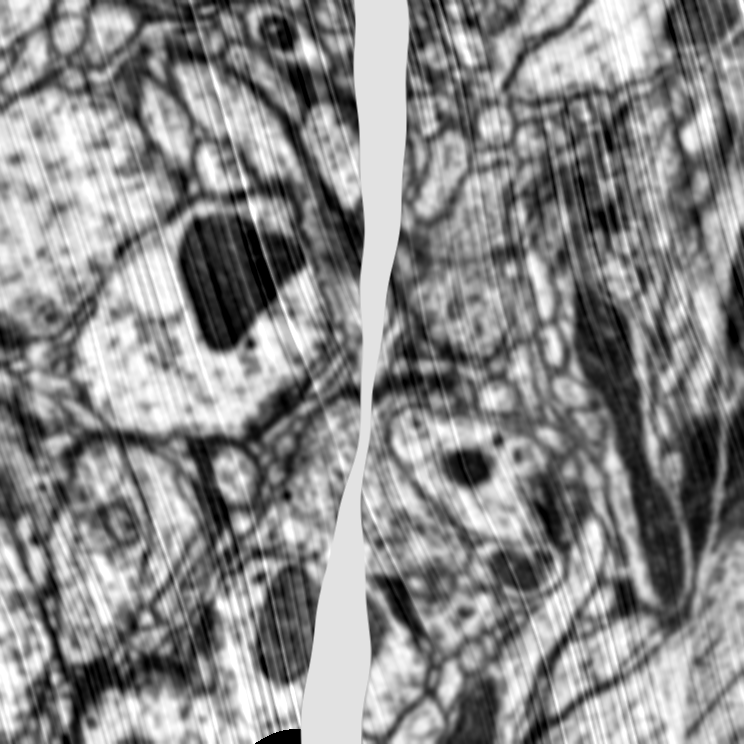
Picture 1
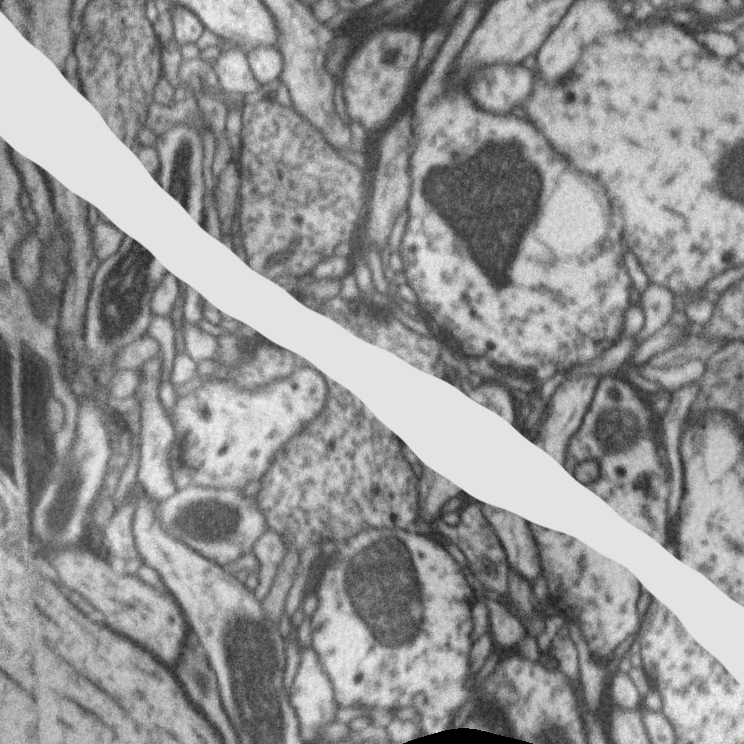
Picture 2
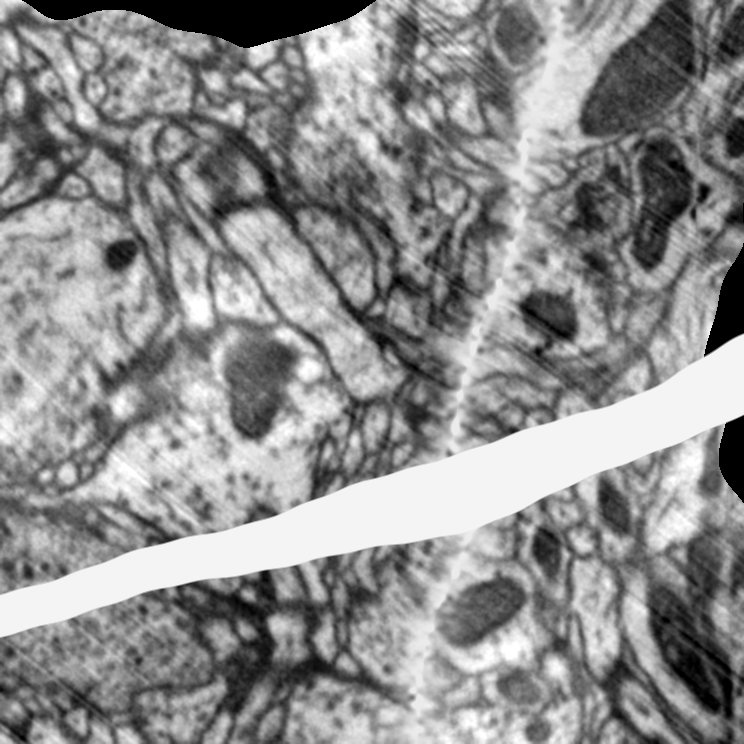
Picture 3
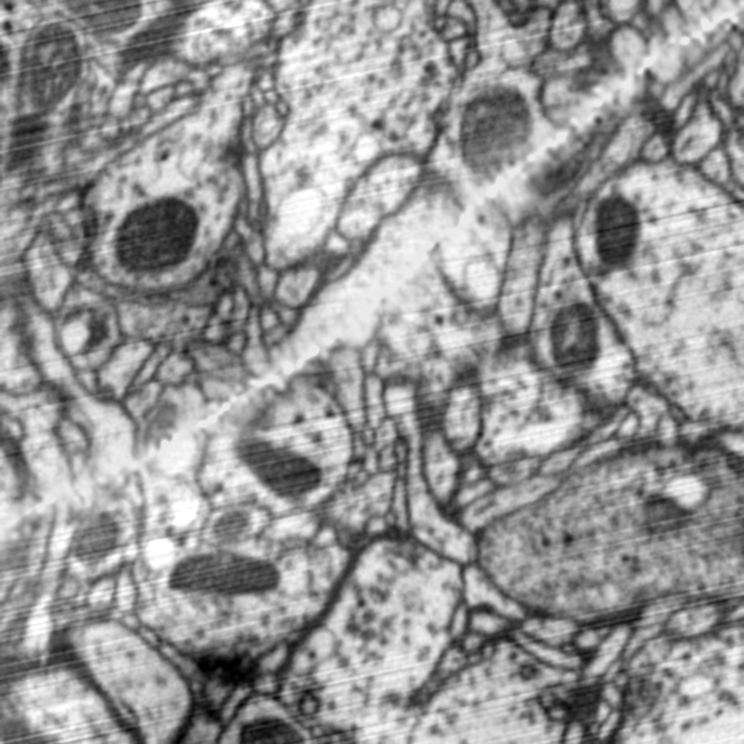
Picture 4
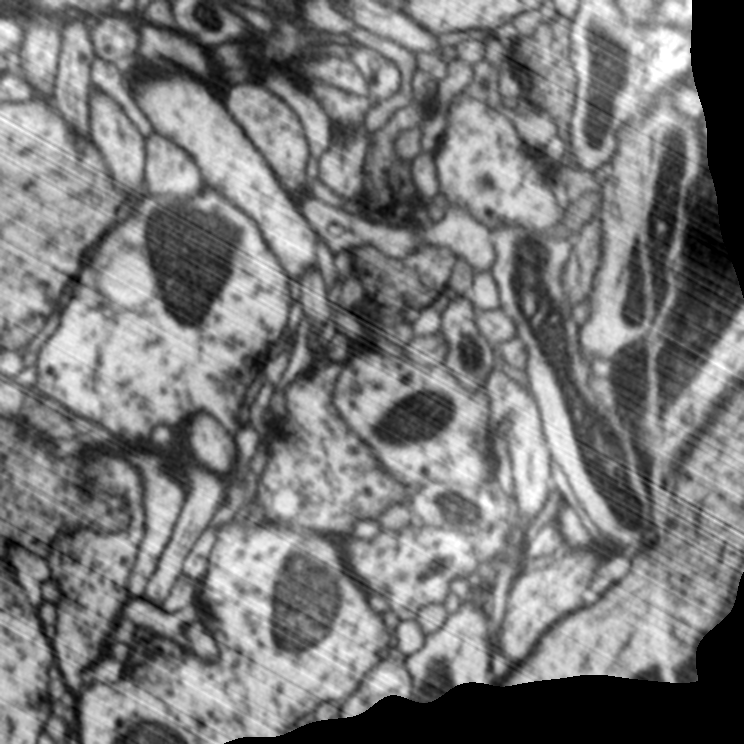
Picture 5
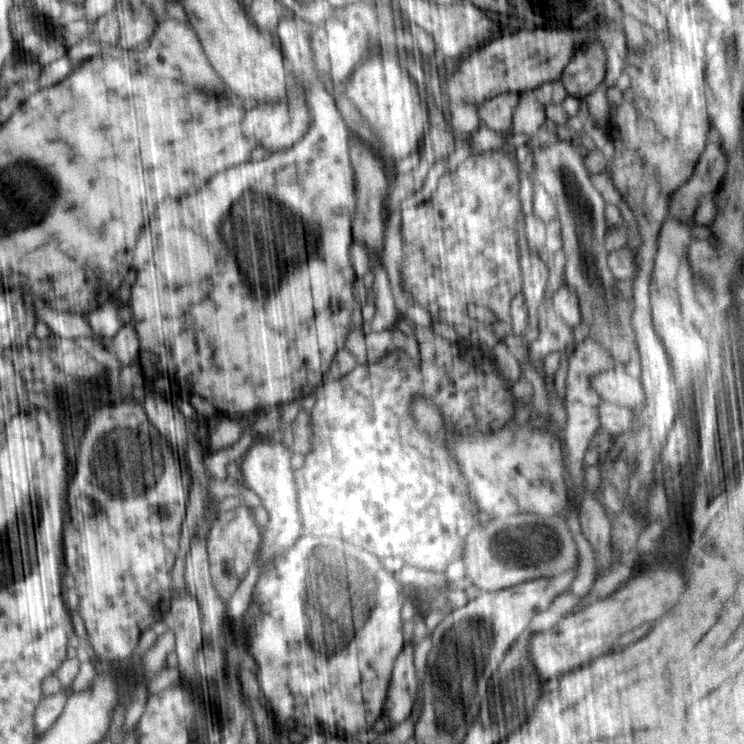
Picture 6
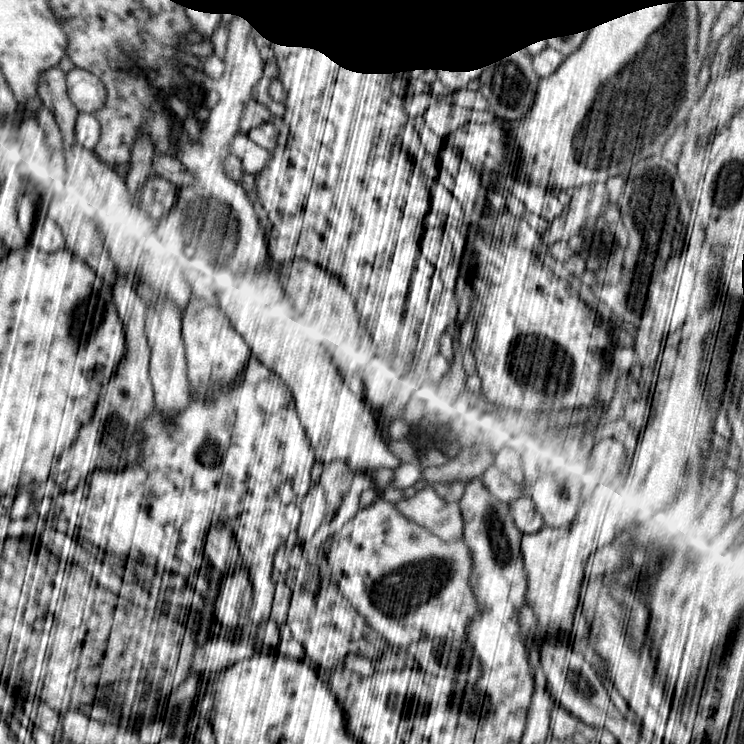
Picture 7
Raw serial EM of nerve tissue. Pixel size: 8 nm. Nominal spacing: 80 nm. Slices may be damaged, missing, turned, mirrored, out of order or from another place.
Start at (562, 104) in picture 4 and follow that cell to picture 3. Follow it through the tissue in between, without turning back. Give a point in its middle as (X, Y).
(172, 144)

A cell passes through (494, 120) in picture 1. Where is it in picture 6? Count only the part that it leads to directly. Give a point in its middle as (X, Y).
(495, 114)

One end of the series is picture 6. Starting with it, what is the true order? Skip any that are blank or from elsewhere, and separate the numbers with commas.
6, 2, 1, 5, 3, 7, 4

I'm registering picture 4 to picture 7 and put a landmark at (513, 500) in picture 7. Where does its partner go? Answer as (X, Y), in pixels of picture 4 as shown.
(150, 382)

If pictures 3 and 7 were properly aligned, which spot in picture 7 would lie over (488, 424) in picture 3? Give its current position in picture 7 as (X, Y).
(463, 460)

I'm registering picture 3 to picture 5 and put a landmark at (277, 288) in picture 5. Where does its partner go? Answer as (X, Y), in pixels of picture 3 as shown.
(343, 402)

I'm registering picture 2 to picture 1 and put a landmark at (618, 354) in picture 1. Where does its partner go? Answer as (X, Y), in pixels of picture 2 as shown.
(111, 309)

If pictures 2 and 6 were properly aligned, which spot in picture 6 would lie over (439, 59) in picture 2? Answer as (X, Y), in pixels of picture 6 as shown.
(330, 108)

